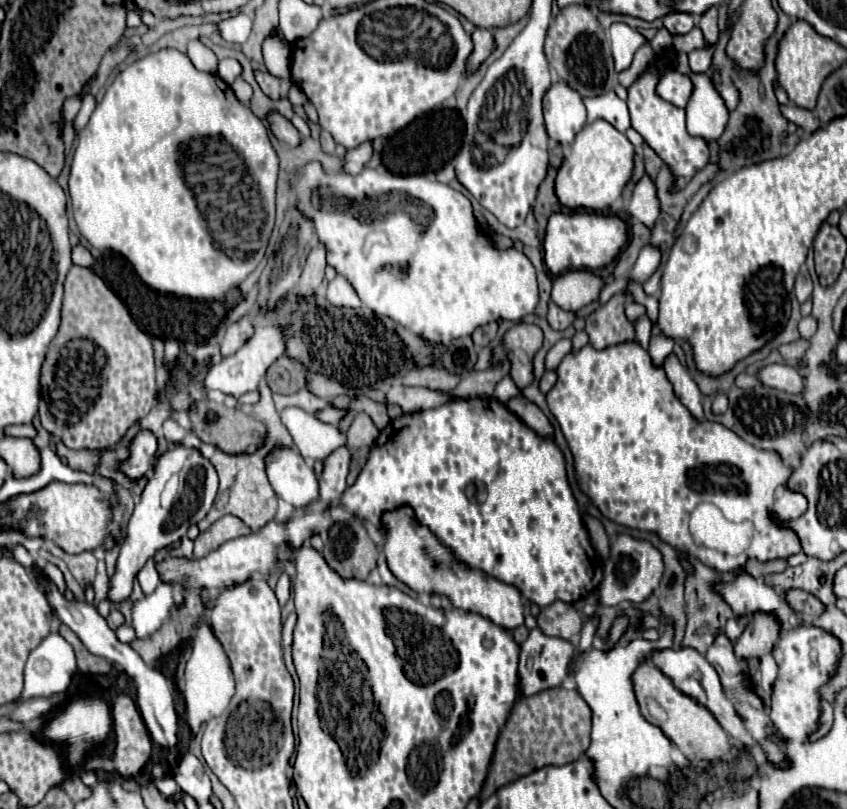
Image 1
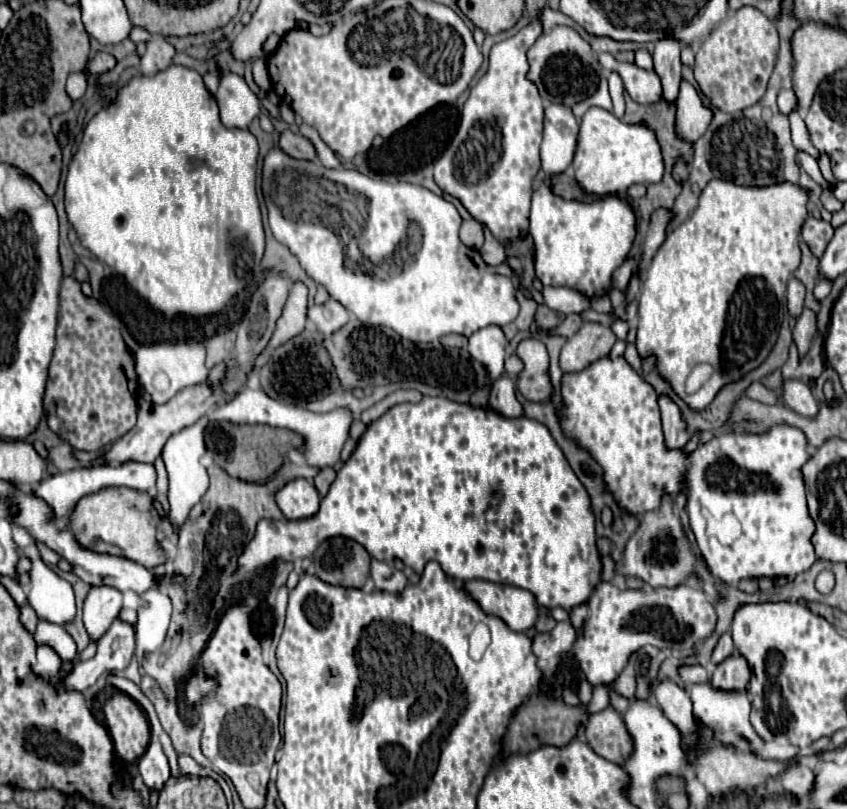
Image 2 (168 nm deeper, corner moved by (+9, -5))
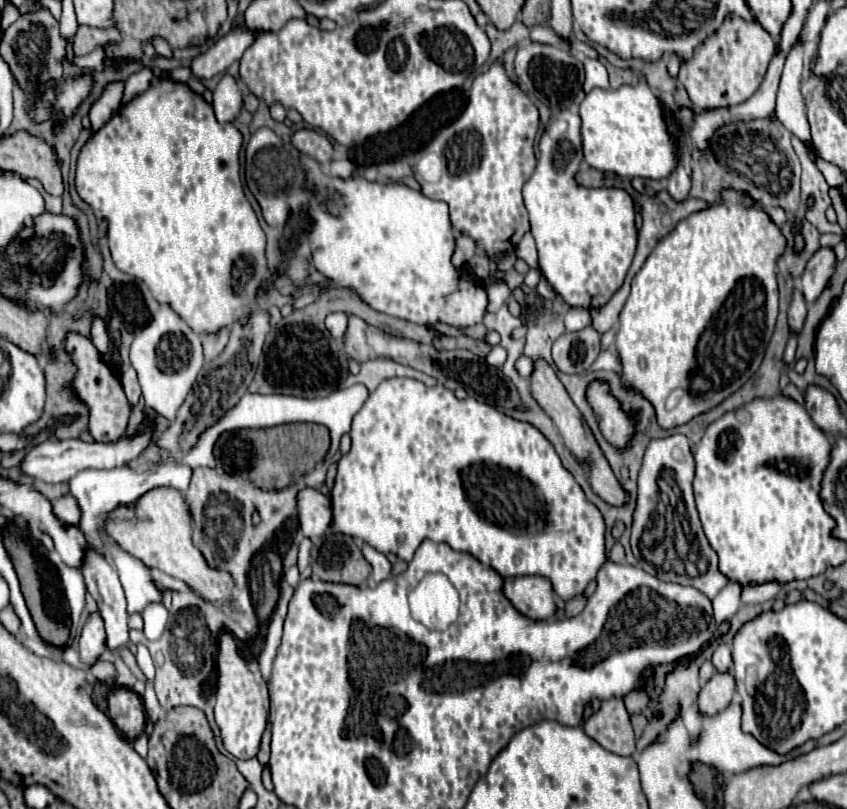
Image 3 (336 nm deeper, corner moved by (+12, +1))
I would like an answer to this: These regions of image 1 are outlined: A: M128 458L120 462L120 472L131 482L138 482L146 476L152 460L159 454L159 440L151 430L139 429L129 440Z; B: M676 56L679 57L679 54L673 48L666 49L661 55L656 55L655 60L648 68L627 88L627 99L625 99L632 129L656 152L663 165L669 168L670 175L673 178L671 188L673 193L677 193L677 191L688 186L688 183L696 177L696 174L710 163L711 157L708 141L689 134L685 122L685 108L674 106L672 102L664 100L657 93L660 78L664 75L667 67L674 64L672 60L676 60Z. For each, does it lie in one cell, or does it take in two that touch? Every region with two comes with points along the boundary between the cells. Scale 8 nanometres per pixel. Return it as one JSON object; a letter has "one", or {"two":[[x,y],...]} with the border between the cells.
{"A":"one","B":"one"}

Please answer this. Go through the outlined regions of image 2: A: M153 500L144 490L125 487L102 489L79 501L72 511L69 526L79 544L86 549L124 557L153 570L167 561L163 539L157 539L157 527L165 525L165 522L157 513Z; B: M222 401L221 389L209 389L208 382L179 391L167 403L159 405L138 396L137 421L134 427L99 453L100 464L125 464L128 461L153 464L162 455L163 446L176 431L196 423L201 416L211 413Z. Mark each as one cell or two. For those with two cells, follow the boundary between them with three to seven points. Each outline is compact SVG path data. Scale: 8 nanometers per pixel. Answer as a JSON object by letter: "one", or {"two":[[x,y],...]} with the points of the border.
{"A":"one","B":"one"}

